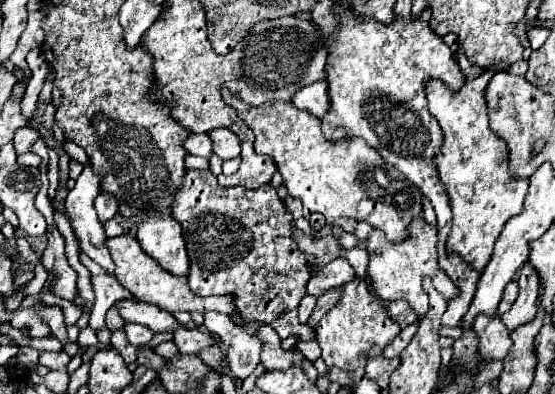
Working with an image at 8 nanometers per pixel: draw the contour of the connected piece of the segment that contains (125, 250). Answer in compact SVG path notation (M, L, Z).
M118 236L118 238L106 238L106 246L114 258L114 264L116 264L116 278L118 282L130 290L132 294L136 294L136 298L144 298L144 302L152 302L156 306L160 306L162 310L168 310L168 312L224 312L228 314L232 320L234 318L242 318L240 312L236 310L236 304L234 304L234 298L232 296L208 296L208 298L200 298L196 296L190 286L188 286L188 278L186 276L172 276L168 274L160 264L156 264L144 250L142 246L138 244L136 238L132 236Z

